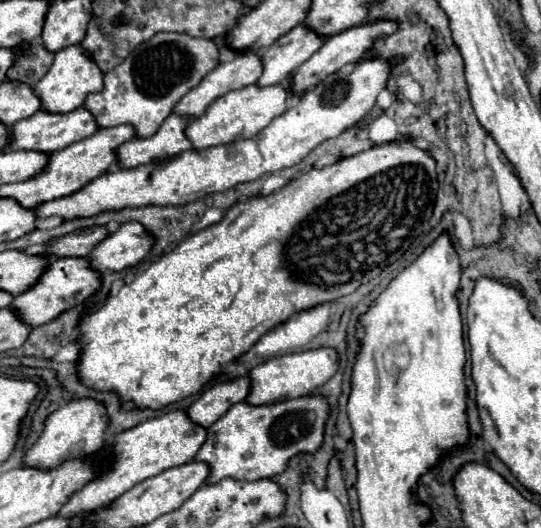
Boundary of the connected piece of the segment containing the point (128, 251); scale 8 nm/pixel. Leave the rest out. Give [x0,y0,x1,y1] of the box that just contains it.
[88,223,154,273]

